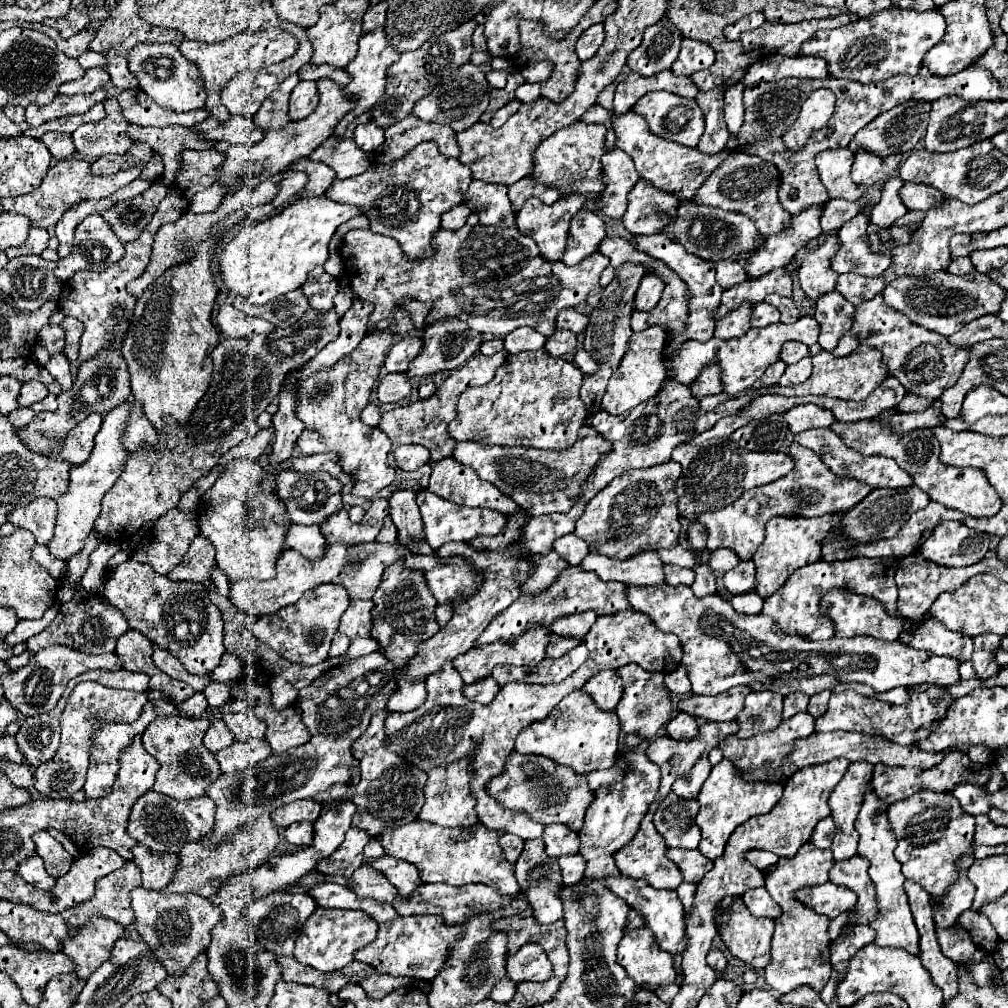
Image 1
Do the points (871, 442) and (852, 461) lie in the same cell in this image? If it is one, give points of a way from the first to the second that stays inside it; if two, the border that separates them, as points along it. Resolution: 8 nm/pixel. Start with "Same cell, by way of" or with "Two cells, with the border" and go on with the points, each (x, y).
Two cells, with the border (830, 427), (851, 449), (863, 455), (882, 455), (883, 457), (893, 458), (901, 469), (912, 475), (914, 484)

